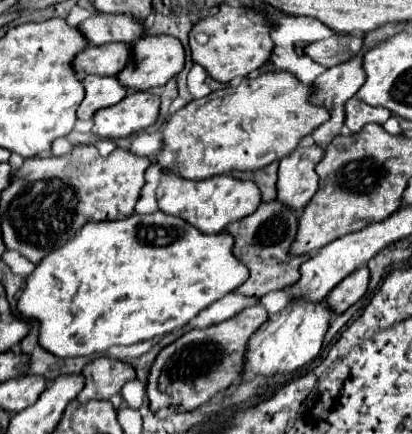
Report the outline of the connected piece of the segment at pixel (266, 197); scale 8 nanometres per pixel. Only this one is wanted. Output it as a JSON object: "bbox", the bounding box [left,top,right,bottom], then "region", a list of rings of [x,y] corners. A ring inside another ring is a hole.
{"bbox":[236,163,278,201],"region":[[[270,163],[268,167],[254,171],[254,173],[236,173],[236,179],[250,179],[258,185],[262,193],[262,201],[274,201],[276,199],[276,173],[278,173],[278,163]]]}

